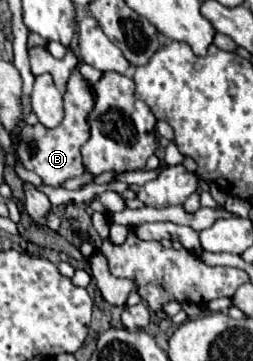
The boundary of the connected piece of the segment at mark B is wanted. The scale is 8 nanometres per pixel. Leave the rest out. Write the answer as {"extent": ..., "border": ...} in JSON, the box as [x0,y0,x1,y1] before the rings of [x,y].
{"extent":[17,68,95,186],"border":[[[75,68],[69,82],[67,82],[67,90],[65,90],[65,118],[63,118],[63,122],[51,130],[41,124],[35,124],[35,126],[21,124],[21,136],[19,136],[21,140],[17,146],[17,156],[21,160],[21,166],[39,174],[43,178],[43,182],[49,186],[59,186],[61,182],[65,182],[69,178],[81,176],[85,170],[81,164],[79,148],[89,140],[87,114],[93,108],[93,100],[95,98],[93,98],[89,82]]]}

